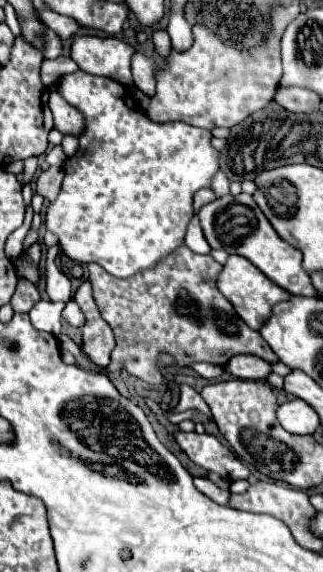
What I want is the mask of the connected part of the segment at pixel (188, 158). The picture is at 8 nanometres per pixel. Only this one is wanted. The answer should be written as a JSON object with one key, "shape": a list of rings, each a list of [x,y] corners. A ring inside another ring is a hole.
{"shape":[[[76,71],[72,75],[64,75],[62,79],[62,85],[60,85],[60,95],[72,103],[74,107],[78,107],[78,111],[82,111],[84,119],[86,119],[86,131],[78,137],[80,141],[80,147],[76,151],[74,157],[66,159],[64,163],[64,183],[62,183],[62,189],[58,193],[58,197],[48,205],[46,209],[46,229],[56,233],[58,239],[60,239],[60,245],[64,249],[64,255],[66,257],[72,257],[72,261],[78,261],[78,263],[98,263],[100,267],[104,267],[108,273],[112,273],[114,277],[130,277],[138,271],[144,271],[146,267],[154,267],[154,263],[158,263],[158,259],[162,259],[162,255],[168,255],[170,251],[174,251],[174,247],[182,245],[184,243],[184,233],[186,233],[186,227],[190,223],[190,219],[194,217],[194,209],[192,209],[192,197],[198,189],[202,187],[210,187],[210,181],[212,177],[216,175],[218,171],[218,159],[220,159],[220,153],[210,145],[210,131],[208,129],[198,129],[198,127],[192,127],[188,123],[182,123],[182,121],[170,121],[170,123],[154,123],[150,121],[144,111],[140,107],[136,107],[136,103],[132,101],[132,97],[128,95],[128,91],[112,81],[112,79],[106,79],[106,77],[96,77],[96,75],[88,75],[84,71]]]}

